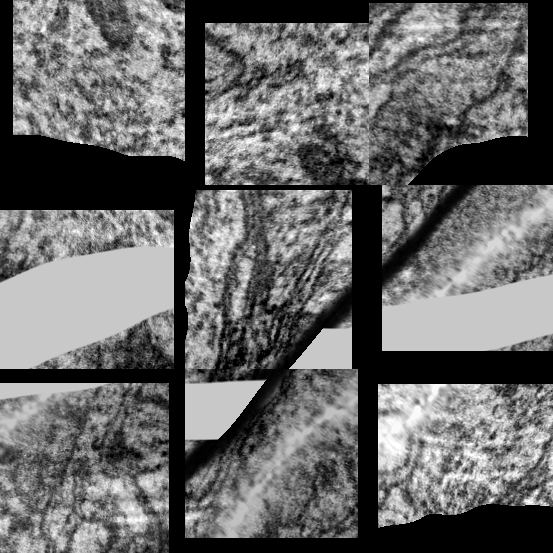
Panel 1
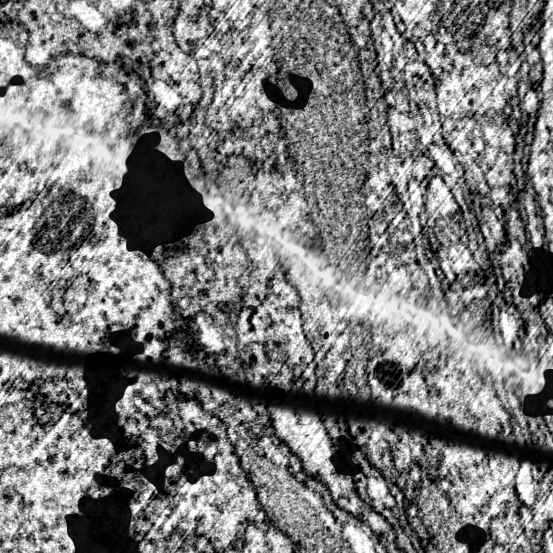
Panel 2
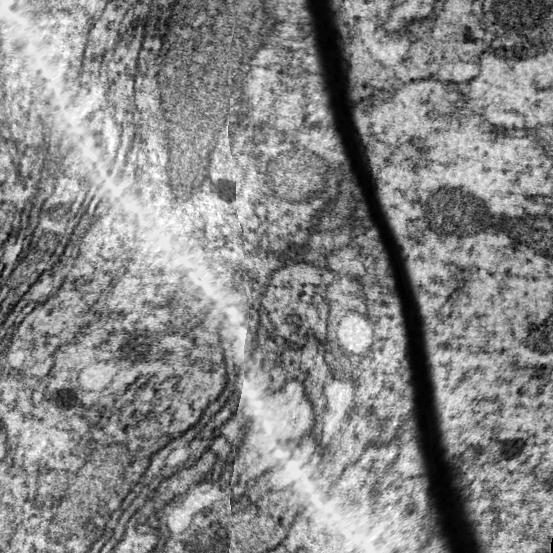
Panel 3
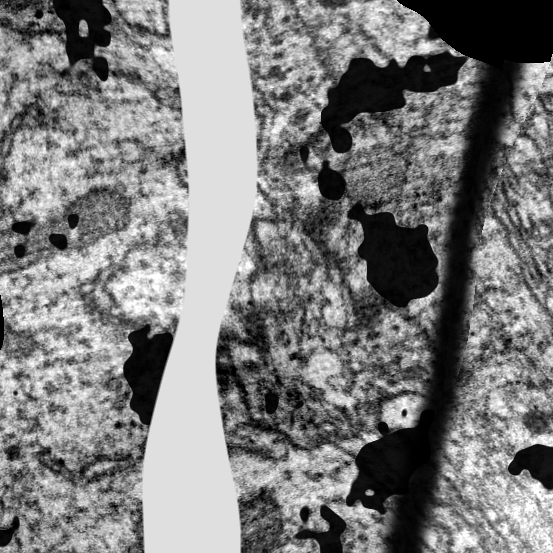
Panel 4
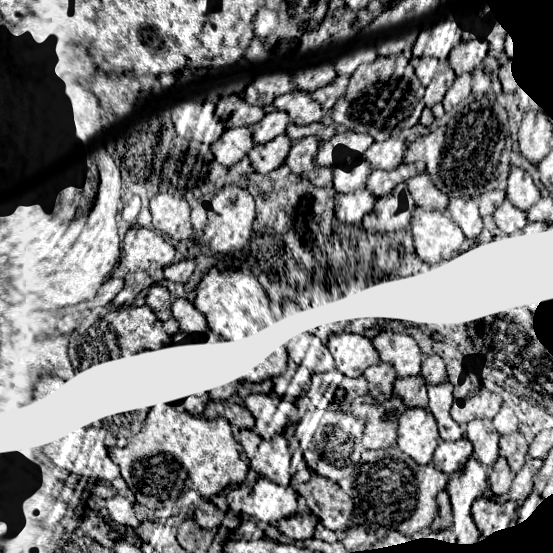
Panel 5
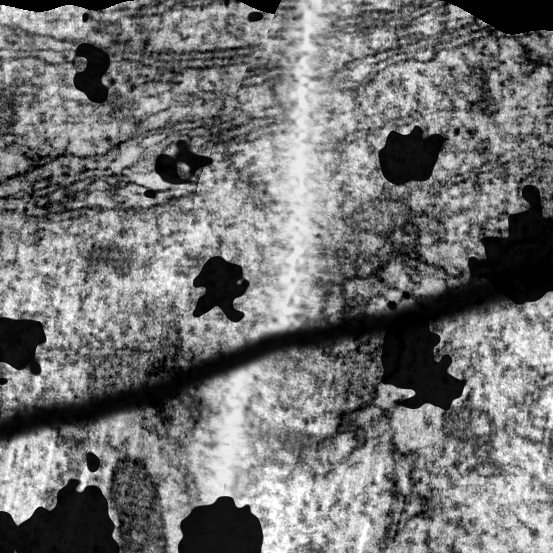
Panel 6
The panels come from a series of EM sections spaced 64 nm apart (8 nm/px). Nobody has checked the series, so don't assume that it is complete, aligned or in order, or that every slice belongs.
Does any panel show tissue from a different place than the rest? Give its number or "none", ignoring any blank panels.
5

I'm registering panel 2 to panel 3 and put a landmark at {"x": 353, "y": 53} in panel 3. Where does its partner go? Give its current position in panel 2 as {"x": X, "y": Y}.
{"x": 132, "y": 27}

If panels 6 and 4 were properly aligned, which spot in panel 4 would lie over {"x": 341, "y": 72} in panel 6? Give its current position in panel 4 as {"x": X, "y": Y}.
{"x": 551, "y": 289}

